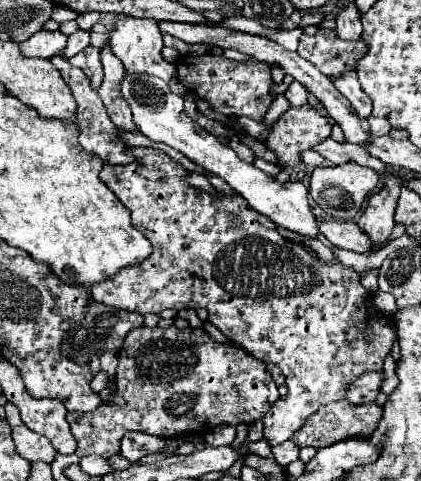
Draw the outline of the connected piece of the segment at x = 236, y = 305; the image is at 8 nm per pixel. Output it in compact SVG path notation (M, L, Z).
M128 147L126 155L130 155L134 161L130 161L126 165L116 165L116 167L104 165L104 169L100 171L100 179L124 203L124 207L132 213L132 223L136 225L136 229L144 237L148 237L152 241L152 255L144 263L134 265L134 267L124 267L118 275L114 275L114 279L108 279L106 283L94 287L94 291L92 291L92 299L94 301L106 303L106 305L112 305L112 307L118 307L118 309L134 311L134 313L140 313L140 315L160 313L162 309L168 309L168 307L176 309L176 311L186 309L186 307L190 307L190 309L204 307L204 309L208 309L210 323L214 323L228 339L232 339L238 345L242 345L258 361L274 363L286 377L288 395L280 397L274 403L274 407L270 407L270 411L264 417L264 437L268 439L270 445L278 445L278 443L288 441L294 435L294 431L298 431L298 427L302 427L302 423L312 413L316 413L322 405L328 405L328 403L344 399L346 393L348 393L348 385L352 381L356 381L358 377L362 377L364 373L368 373L368 371L382 371L384 357L388 355L388 351L392 349L392 345L396 341L396 327L394 327L394 323L392 325L388 323L384 313L376 311L376 307L370 301L370 293L360 285L360 277L358 277L358 273L354 269L350 269L350 267L342 265L342 263L326 265L324 261L314 259L302 245L296 245L296 243L292 243L292 249L290 249L290 243L278 233L274 223L270 223L270 219L266 219L266 215L258 215L254 209L246 207L246 199L242 199L242 195L238 195L238 193L228 195L228 193L208 193L208 191L202 191L202 195L198 195L198 201L186 201L188 193L194 191L184 181L186 169L182 165L178 165L174 159L170 159L166 153L162 153L158 149L150 149L150 147Z

